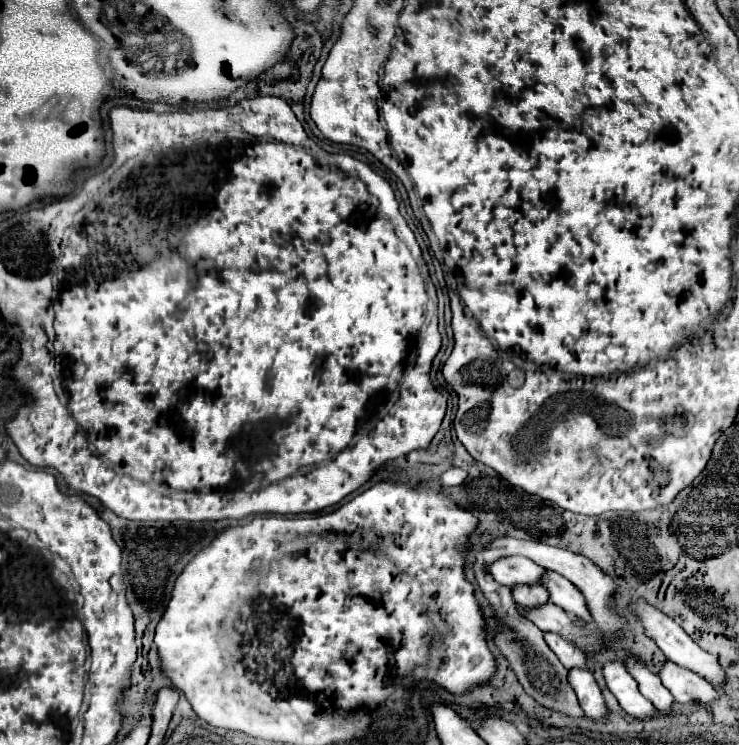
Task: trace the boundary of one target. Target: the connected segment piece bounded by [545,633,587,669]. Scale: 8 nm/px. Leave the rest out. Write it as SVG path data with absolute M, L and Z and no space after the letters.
M545 633L545 639L547 639L547 645L551 647L551 651L559 657L559 661L567 669L575 669L575 667L583 669L587 665L587 657L577 647L567 643L563 637L559 637L555 633Z

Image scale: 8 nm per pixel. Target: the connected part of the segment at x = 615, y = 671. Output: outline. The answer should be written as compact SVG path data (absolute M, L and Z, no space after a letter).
M605 663L603 673L605 673L607 687L617 697L619 705L623 707L623 711L627 715L631 715L631 717L635 717L639 721L651 719L651 713L655 711L655 707L653 707L653 703L649 699L645 699L639 693L637 681L629 675L629 671L625 669L623 663Z

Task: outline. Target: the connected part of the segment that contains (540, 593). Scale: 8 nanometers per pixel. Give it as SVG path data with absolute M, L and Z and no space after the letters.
M533 585L533 587L513 587L515 601L521 609L535 609L541 607L549 601L549 591L543 585Z

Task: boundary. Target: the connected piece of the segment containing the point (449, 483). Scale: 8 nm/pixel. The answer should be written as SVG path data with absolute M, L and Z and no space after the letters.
M451 467L449 471L445 471L445 473L439 477L439 483L443 485L443 487L453 487L453 485L461 485L465 479L467 479L467 471Z

